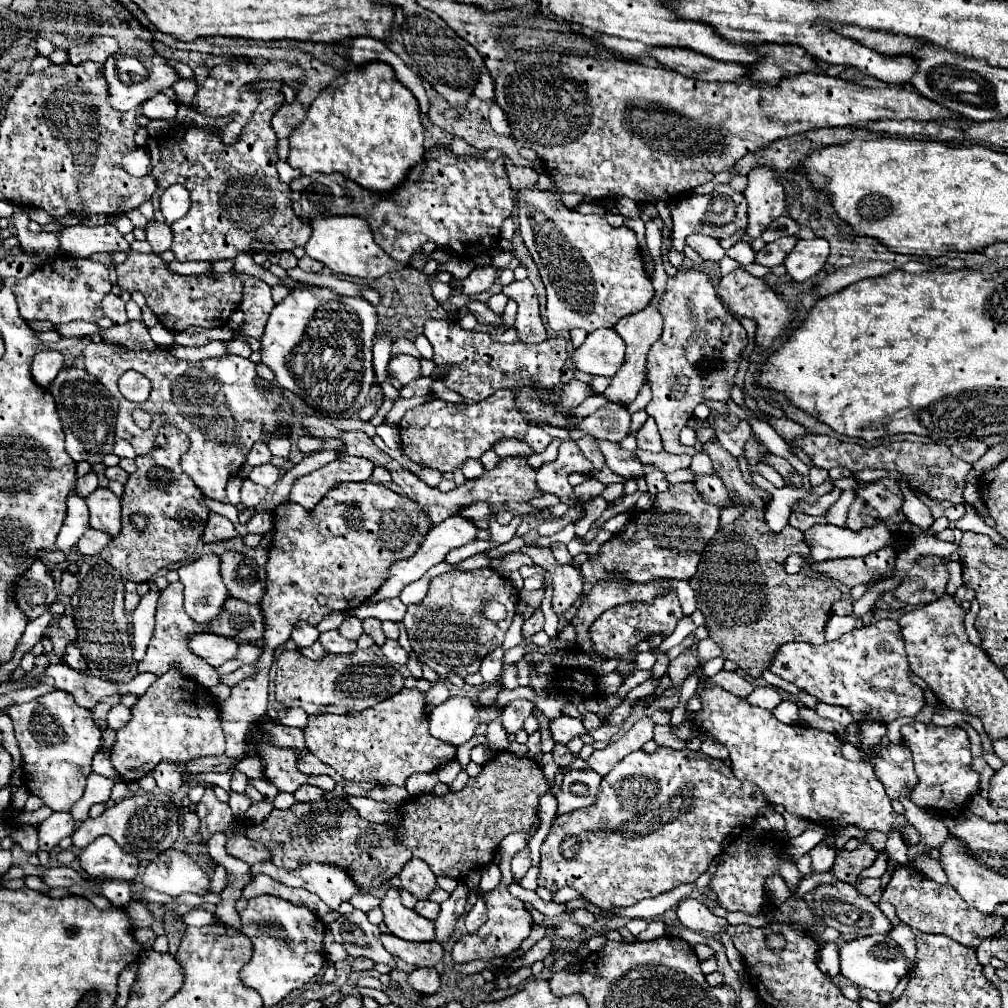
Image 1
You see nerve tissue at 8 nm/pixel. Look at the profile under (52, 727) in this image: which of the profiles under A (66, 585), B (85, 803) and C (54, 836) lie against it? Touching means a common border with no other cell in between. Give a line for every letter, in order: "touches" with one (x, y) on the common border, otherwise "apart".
A: apart
B: touches (83, 792)
C: touches (61, 811)

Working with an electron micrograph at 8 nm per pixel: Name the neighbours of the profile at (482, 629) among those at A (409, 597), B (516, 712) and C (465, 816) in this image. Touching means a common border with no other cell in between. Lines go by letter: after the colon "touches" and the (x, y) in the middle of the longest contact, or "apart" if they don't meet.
A: touches (424, 596)
B: apart
C: apart

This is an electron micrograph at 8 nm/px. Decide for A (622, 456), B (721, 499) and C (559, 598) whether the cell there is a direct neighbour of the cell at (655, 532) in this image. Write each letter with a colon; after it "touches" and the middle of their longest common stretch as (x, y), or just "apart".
A: apart
B: touches (703, 498)
C: touches (580, 574)

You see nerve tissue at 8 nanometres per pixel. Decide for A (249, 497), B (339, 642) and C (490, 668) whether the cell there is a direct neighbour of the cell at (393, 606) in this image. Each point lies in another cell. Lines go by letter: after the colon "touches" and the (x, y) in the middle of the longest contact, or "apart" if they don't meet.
A: apart
B: apart
C: apart

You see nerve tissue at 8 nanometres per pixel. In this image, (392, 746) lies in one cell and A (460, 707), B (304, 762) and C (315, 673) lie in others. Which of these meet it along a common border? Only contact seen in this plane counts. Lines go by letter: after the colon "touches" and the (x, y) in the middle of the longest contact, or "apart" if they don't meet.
A: touches (436, 736)
B: touches (327, 764)
C: touches (356, 710)

